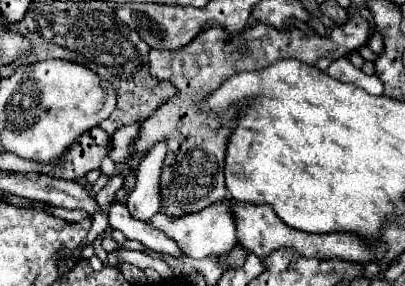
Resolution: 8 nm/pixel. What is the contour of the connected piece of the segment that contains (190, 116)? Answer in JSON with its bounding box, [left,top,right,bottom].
[128,16,370,218]

